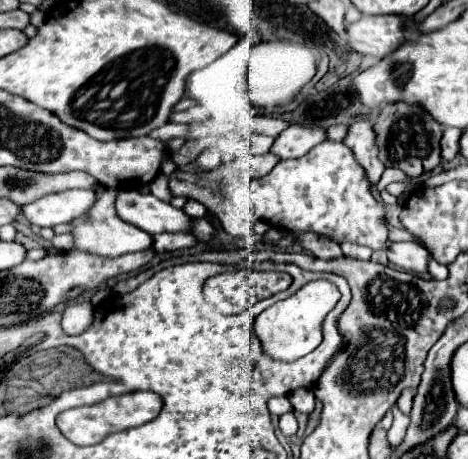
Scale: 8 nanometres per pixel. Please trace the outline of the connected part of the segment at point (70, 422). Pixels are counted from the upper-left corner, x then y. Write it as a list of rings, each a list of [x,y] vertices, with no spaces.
[[[135,391],[135,393],[127,393],[127,395],[109,397],[103,403],[97,403],[91,407],[77,407],[77,409],[63,411],[57,417],[57,427],[73,443],[99,443],[109,431],[137,427],[137,425],[143,425],[143,423],[155,419],[161,411],[161,405],[163,405],[161,397],[155,395],[153,391]]]

